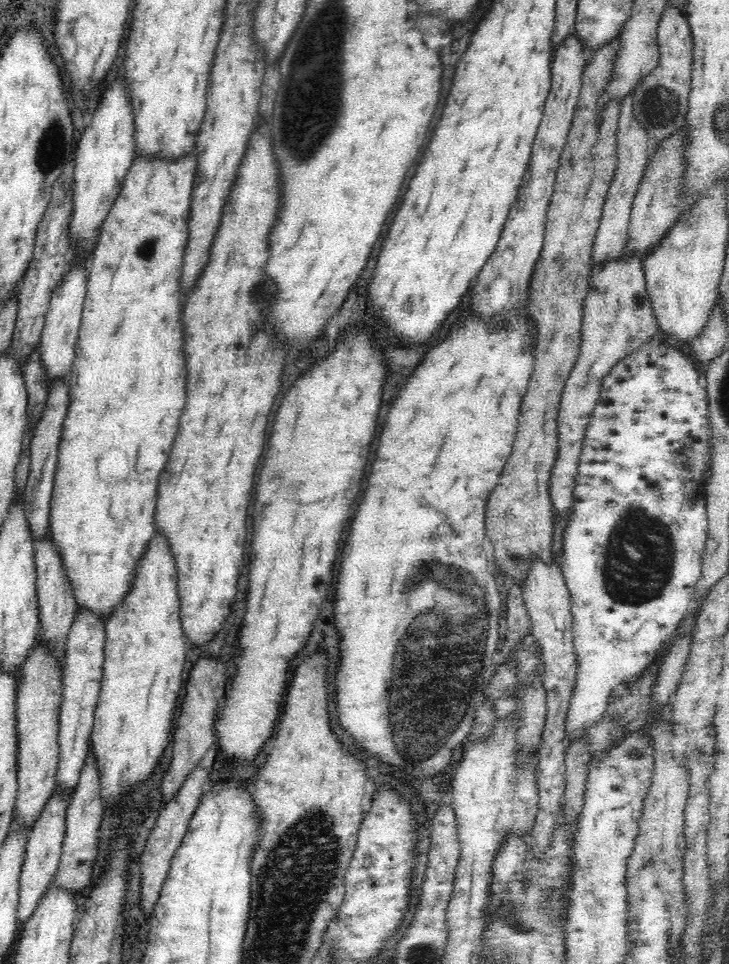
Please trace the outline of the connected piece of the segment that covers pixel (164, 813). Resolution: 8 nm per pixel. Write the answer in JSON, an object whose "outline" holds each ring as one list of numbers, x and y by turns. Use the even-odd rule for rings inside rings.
{"outline":[[200,763,194,765,186,780,183,780,178,792,171,796,171,799,167,802,168,804,160,811,156,826,152,830,152,834,149,834,150,838,147,838,145,842,141,854,142,858,140,858,140,866,142,866,142,908,144,908,146,916,150,916,150,912,153,911,156,901,159,899,163,882,166,880,168,869,171,867,171,860,176,849,182,844,184,835,187,834,188,821,194,816,208,783,208,770,202,767]]}

